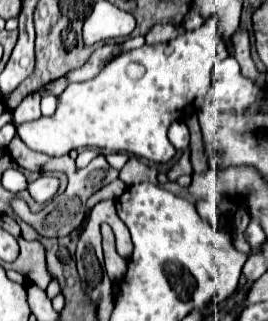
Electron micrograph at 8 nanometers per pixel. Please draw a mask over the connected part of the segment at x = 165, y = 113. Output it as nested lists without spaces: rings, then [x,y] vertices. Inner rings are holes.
[[[206,19],[200,29],[186,31],[174,41],[160,43],[160,45],[142,45],[132,51],[124,51],[116,55],[96,77],[72,83],[64,89],[58,97],[58,107],[52,117],[40,117],[36,121],[18,125],[18,137],[34,151],[46,153],[50,157],[66,155],[73,149],[80,151],[85,148],[97,147],[104,151],[126,151],[136,157],[154,161],[154,163],[168,163],[176,149],[168,141],[168,127],[174,121],[186,119],[200,111],[204,97],[210,89],[210,73],[216,61],[224,61],[228,57],[224,39],[214,23],[214,19]]]

